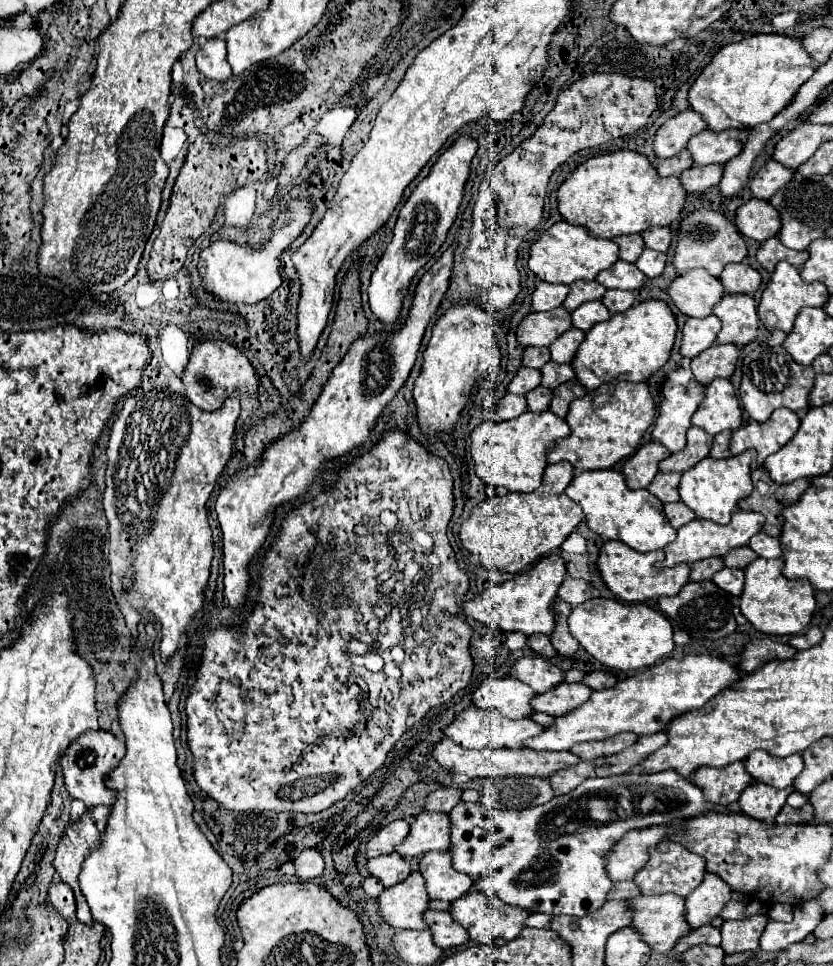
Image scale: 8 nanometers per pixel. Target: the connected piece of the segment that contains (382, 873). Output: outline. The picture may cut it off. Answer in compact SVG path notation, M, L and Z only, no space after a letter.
M385 854L385 856L377 856L377 858L369 858L367 860L367 870L373 878L377 878L385 888L405 880L411 874L409 862L405 858L401 858L399 854Z

